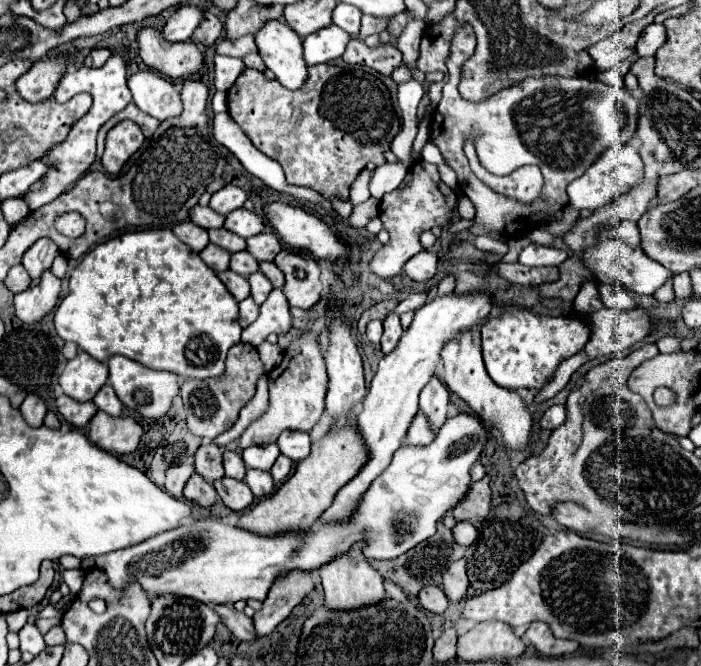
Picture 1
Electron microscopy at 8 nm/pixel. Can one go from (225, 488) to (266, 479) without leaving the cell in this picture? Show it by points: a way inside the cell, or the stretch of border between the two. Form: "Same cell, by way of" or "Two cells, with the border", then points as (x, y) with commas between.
Two cells, with the border (244, 481), (246, 481), (246, 484), (248, 484), (250, 490), (252, 490), (256, 498)

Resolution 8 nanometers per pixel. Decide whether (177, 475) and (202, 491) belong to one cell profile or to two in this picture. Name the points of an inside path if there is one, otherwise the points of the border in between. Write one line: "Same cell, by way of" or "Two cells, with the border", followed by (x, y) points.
Two cells, with the border (183, 499), (183, 491), (185, 485), (188, 483), (188, 480), (195, 473)

